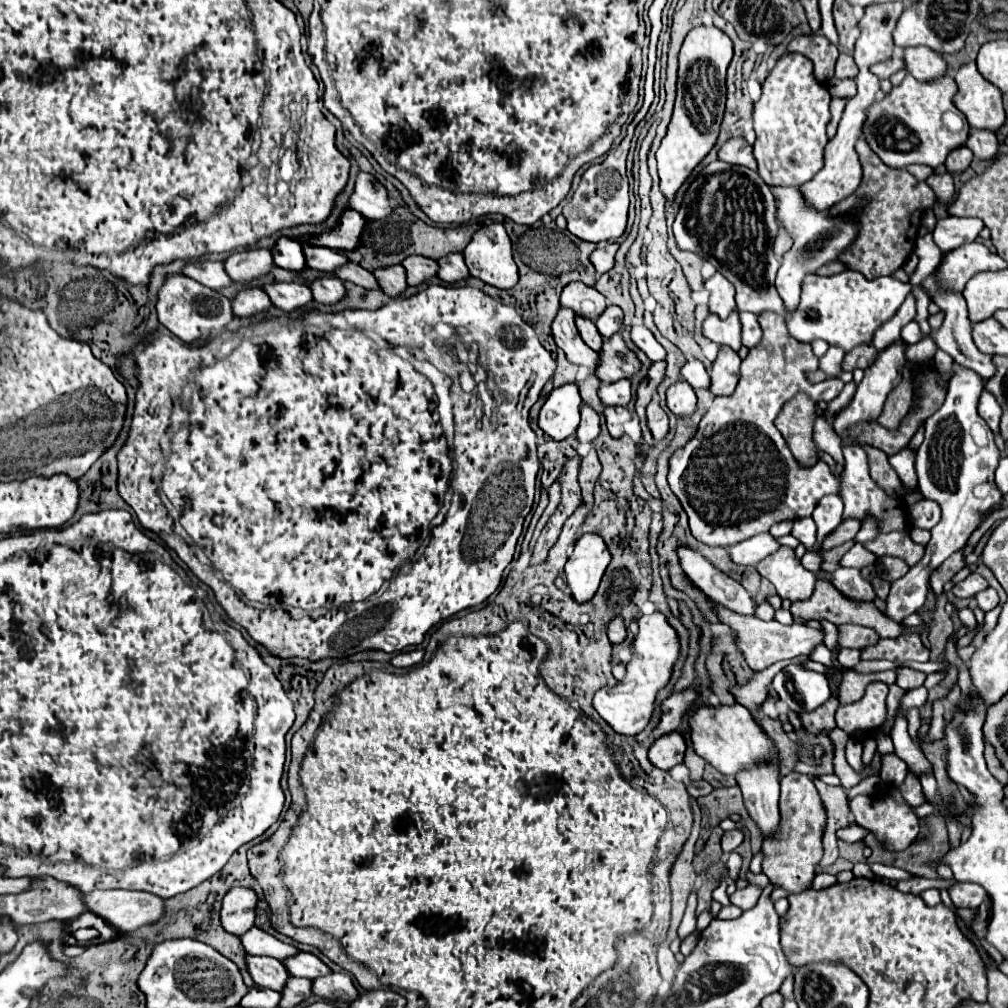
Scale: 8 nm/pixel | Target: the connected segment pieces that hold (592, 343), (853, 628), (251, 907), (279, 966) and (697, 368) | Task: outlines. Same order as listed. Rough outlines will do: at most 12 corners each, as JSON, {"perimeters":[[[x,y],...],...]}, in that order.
{"perimeters":[[[576,318],[582,340],[602,350],[602,336],[592,320]],[[848,623],[840,628],[840,646],[864,650],[878,644],[869,627]],[[232,888],[220,920],[226,932],[242,936],[256,920],[258,894]],[[248,956],[258,986],[282,992],[290,980],[286,966],[268,956]],[[698,360],[682,366],[684,380],[694,390],[710,390],[710,374]]]}

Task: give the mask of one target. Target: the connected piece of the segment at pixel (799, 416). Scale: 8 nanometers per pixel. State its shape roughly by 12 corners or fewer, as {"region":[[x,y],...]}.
{"region":[[796,394],[776,418],[794,458],[816,462],[814,402]]}

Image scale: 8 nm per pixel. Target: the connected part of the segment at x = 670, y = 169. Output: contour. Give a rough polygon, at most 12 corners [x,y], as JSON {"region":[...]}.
{"region":[[714,26],[680,48],[678,94],[656,152],[668,200],[714,148],[732,40]]}

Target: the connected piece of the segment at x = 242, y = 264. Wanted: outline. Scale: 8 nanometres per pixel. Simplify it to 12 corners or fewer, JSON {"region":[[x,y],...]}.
{"region":[[264,248],[234,252],[226,272],[238,284],[270,274],[274,258]]}

